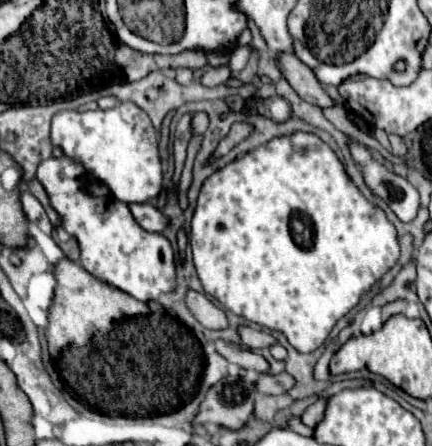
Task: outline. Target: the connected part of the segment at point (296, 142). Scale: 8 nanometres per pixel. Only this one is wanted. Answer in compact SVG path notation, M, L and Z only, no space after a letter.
M277 137L271 139L267 145L259 147L253 153L247 153L243 159L237 159L217 173L213 173L201 187L199 199L197 199L197 213L191 221L191 247L193 247L193 263L197 269L197 275L203 283L205 293L213 295L221 305L225 305L235 315L241 315L253 323L259 323L267 329L275 329L285 333L289 343L301 351L309 353L315 351L323 341L327 339L329 331L335 327L335 323L345 317L363 297L365 293L397 263L399 259L399 243L397 243L397 231L393 223L385 217L383 209L373 205L363 197L359 187L351 181L351 177L345 171L345 165L337 159L333 149L323 143L319 137Z

